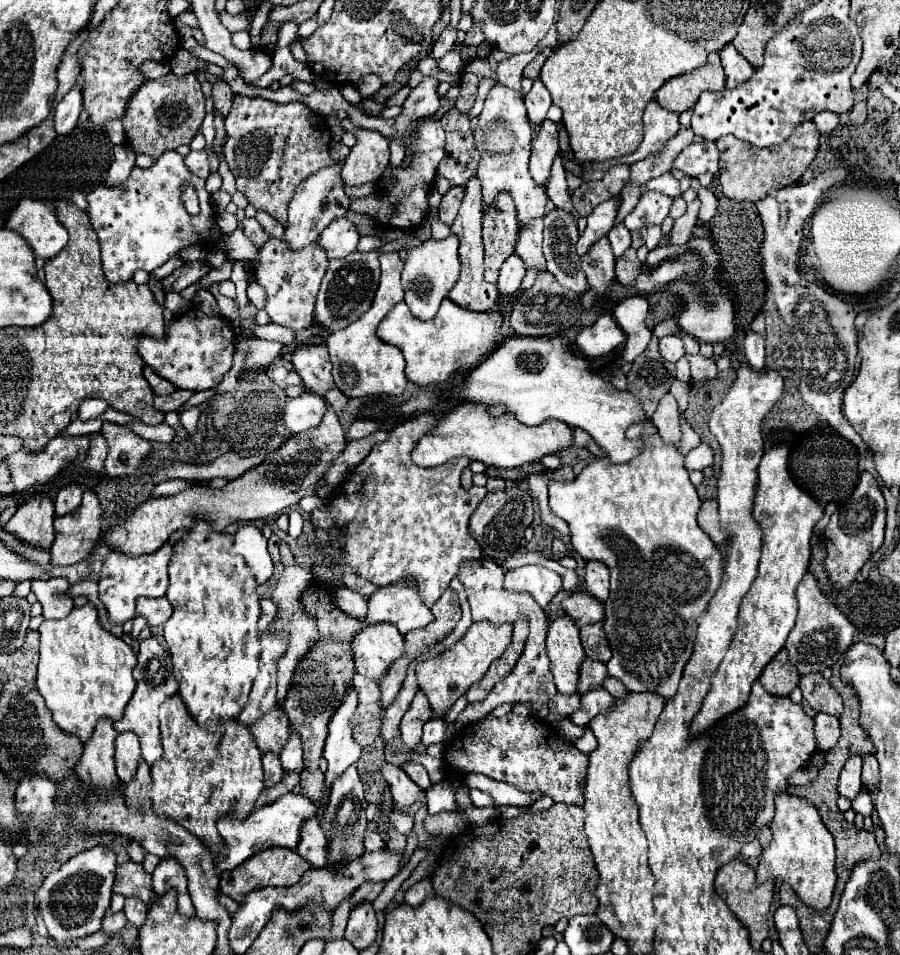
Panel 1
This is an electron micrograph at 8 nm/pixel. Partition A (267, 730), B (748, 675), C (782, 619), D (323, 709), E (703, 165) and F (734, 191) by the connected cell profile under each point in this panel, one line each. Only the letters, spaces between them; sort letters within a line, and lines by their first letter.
A
B C
D
E
F

